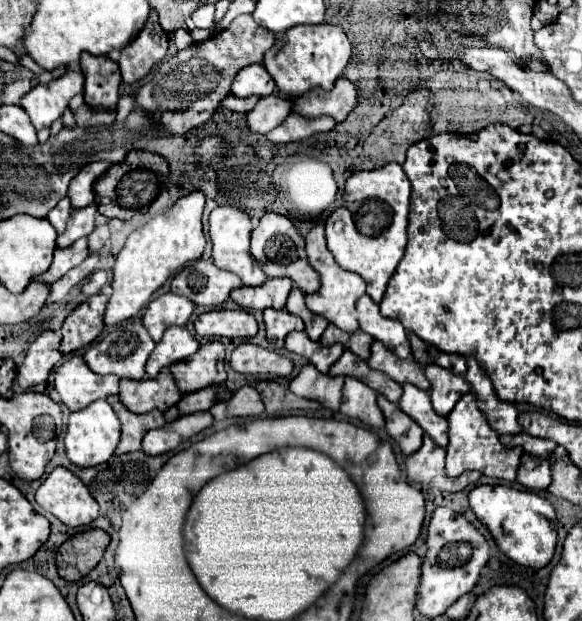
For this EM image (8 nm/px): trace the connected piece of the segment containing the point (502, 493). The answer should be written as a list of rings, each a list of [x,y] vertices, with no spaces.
[[[484,484],[470,492],[470,508],[488,526],[498,548],[516,564],[542,568],[552,560],[556,550],[556,512],[544,496],[502,484]]]

